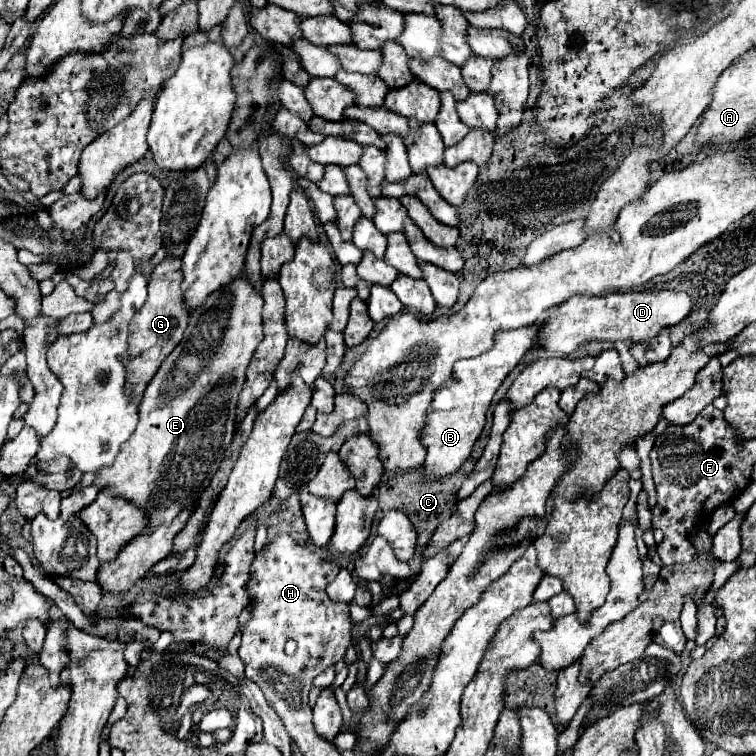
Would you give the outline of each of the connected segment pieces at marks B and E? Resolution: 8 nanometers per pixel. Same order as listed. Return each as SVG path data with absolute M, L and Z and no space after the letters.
M539 324L499 332L491 350L483 352L477 358L455 362L451 382L445 382L445 386L433 394L433 402L427 410L427 420L421 430L421 442L427 450L427 458L423 464L425 478L441 480L459 472L461 464L471 456L473 446L481 436L481 430L485 426L485 414L497 388L503 384L505 376L521 362L525 352L533 346L537 330Z
M245 274L217 294L211 294L211 298L189 316L189 326L181 344L167 356L149 382L139 406L139 426L135 428L135 434L121 446L113 466L97 470L93 486L109 490L115 498L133 502L147 514L147 526L169 526L181 510L195 506L211 484L213 474L219 470L223 452L235 434L235 406L245 382L245 370L263 340L261 308L263 298L247 282Z

